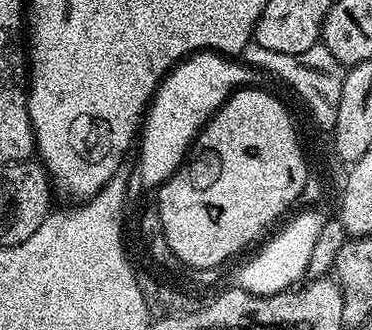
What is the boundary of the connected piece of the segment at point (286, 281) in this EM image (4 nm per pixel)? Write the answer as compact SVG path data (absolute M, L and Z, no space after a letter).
M305 208L293 217L248 263L243 263L235 272L234 284L240 291L255 296L272 296L275 293L288 291L305 275L310 255L313 254L317 237L328 217L317 208Z

